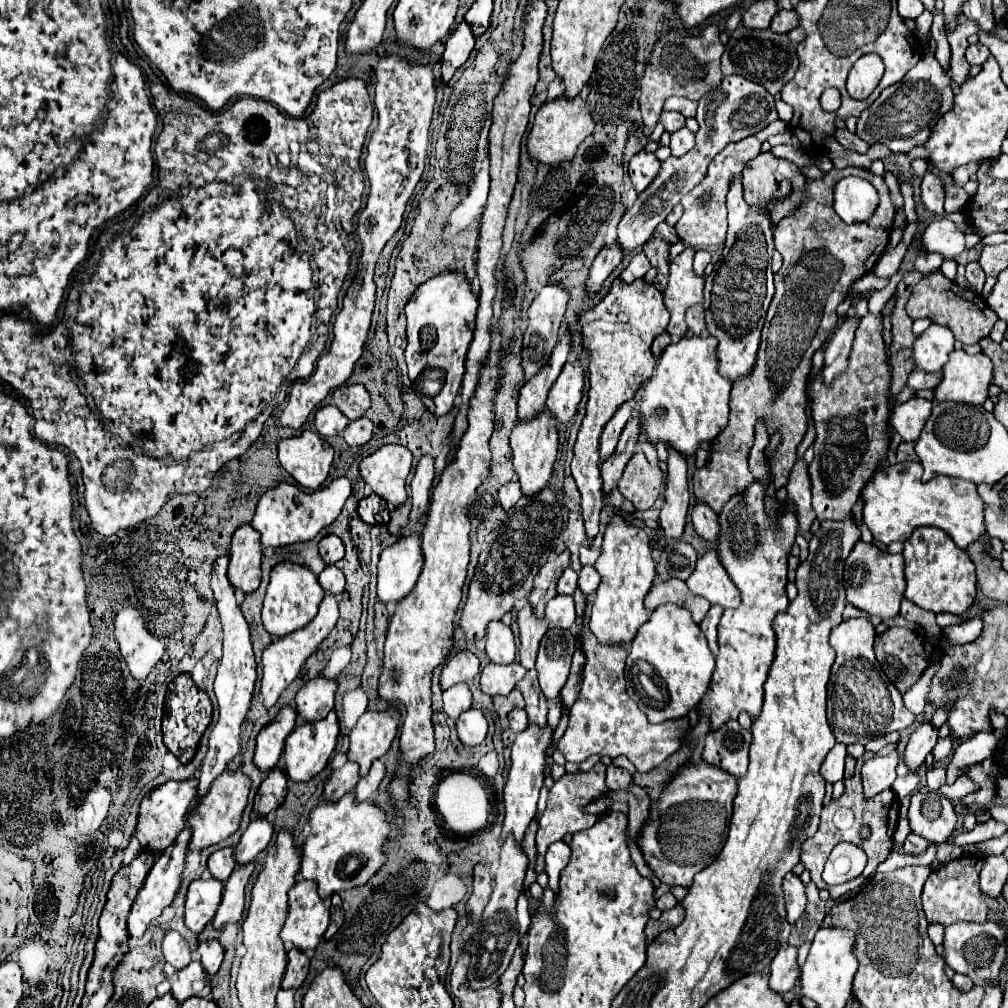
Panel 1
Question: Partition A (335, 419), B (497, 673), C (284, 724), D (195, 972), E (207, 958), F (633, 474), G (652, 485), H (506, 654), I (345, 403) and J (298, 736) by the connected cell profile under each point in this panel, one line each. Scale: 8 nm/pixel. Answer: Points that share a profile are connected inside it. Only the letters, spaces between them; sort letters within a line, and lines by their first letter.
A
B
C
D
E
F G
H
I
J

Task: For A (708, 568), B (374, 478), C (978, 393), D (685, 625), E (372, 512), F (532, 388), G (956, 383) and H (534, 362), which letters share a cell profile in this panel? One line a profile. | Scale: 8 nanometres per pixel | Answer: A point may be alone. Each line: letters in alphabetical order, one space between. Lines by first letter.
A
B
C G
D
E
F
H

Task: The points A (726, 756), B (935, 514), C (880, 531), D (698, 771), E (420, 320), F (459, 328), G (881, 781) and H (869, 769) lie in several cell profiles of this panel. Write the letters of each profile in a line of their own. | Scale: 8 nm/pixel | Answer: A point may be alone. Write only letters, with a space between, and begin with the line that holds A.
A
B C
D
E F
G H

